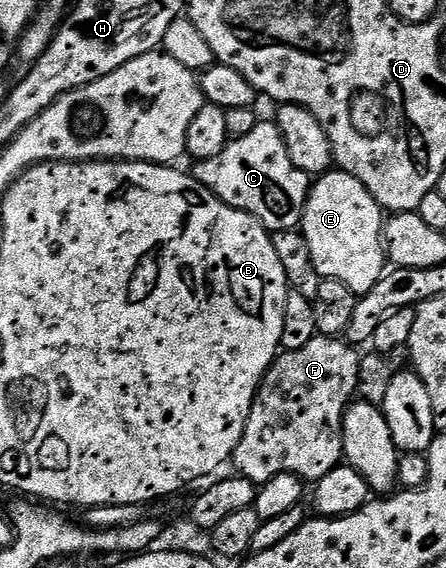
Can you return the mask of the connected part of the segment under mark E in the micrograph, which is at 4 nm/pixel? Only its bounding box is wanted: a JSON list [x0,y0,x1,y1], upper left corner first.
[301,171,388,294]

